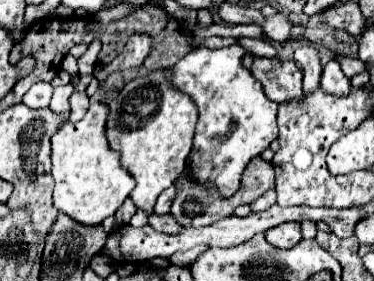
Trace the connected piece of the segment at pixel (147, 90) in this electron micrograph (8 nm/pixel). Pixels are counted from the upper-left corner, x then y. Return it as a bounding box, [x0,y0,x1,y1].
[107,70,197,214]

